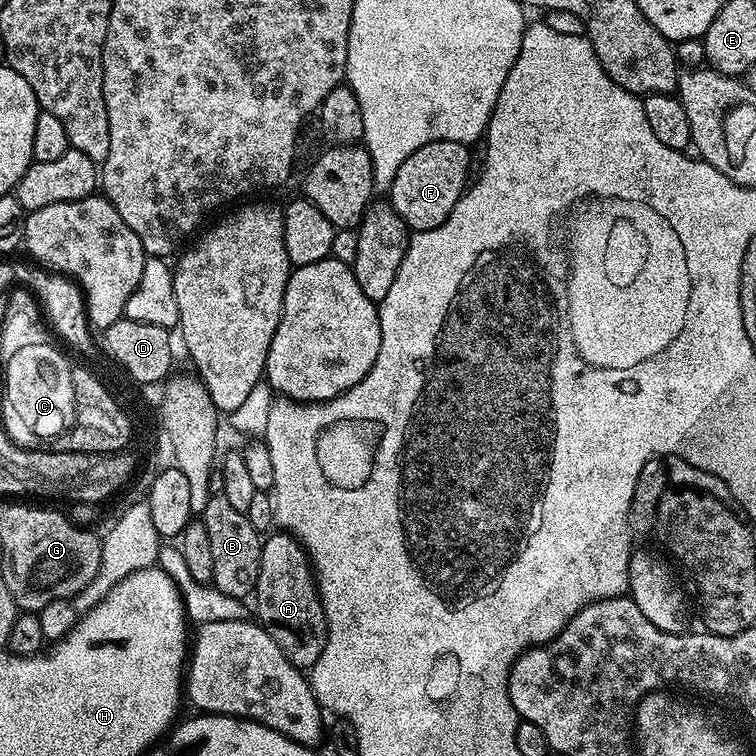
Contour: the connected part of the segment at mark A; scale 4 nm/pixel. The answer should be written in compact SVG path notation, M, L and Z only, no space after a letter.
M276 530L261 543L255 600L255 619L264 625L270 638L278 642L282 654L286 654L286 658L290 658L296 668L312 669L314 662L322 658L322 650L328 641L328 627L320 592L316 588L312 561L308 559L307 552L295 536Z

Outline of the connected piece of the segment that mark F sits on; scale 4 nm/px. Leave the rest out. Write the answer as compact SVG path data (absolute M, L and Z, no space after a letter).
M439 140L422 146L422 150L414 150L414 154L410 154L410 158L398 166L398 174L394 174L394 182L388 187L386 196L409 230L434 230L442 226L446 218L450 218L454 206L470 184L468 167L472 160L468 152L470 148L467 144Z

